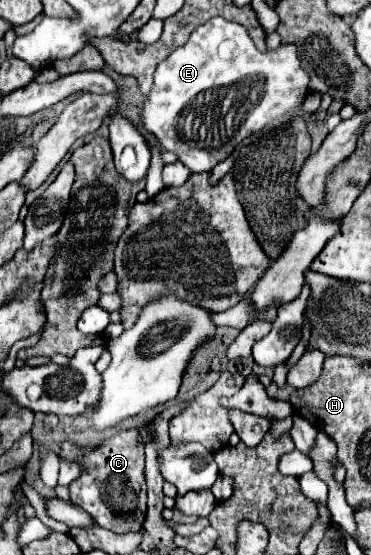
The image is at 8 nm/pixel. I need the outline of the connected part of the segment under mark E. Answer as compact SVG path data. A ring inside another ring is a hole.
M213 18L195 28L191 38L157 66L155 84L143 108L143 124L159 138L165 150L179 154L179 160L191 172L209 172L215 164L223 162L243 138L299 108L309 94L307 84L309 76L301 68L293 44L279 46L273 52L259 52L241 24Z

